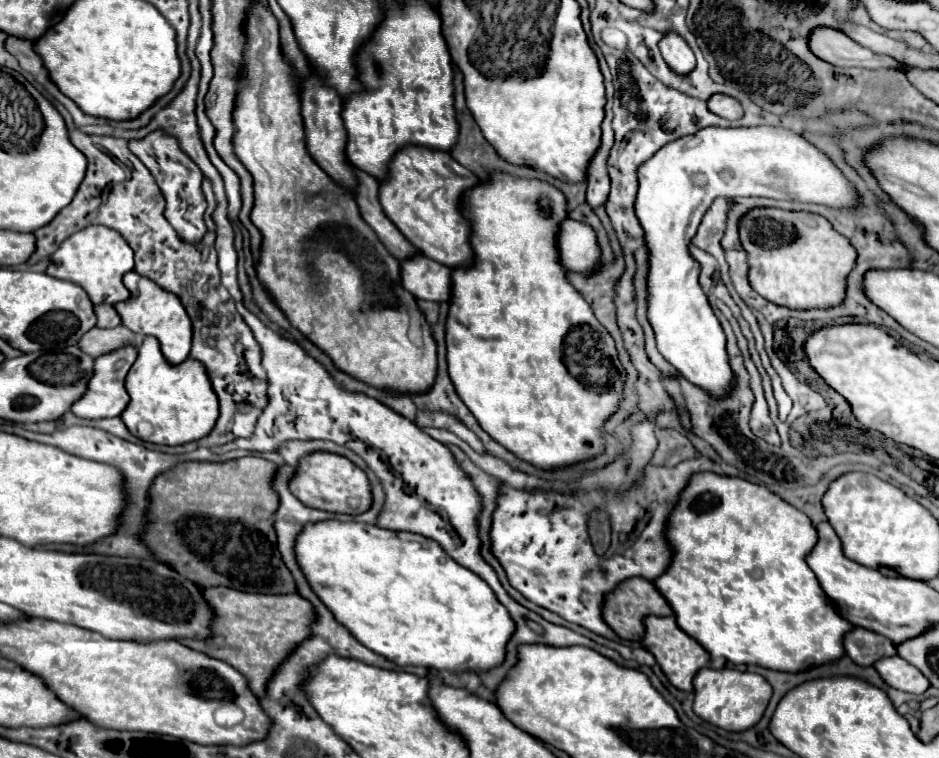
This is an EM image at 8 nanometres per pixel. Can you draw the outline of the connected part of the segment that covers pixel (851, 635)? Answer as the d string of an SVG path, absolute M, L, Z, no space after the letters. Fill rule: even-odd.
M858 626L846 634L844 650L858 666L872 666L880 658L896 656L896 646L888 638Z

